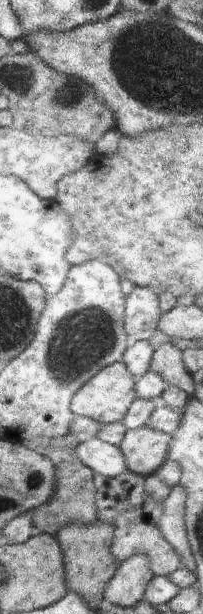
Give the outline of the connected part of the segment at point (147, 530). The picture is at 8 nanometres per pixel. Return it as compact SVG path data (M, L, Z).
M125 471L111 478L94 473L92 479L96 490L96 520L114 528L110 549L118 564L130 556L144 554L150 560L152 576L160 577L168 577L183 566L181 555L167 542L158 525L164 504L146 493L143 475Z

